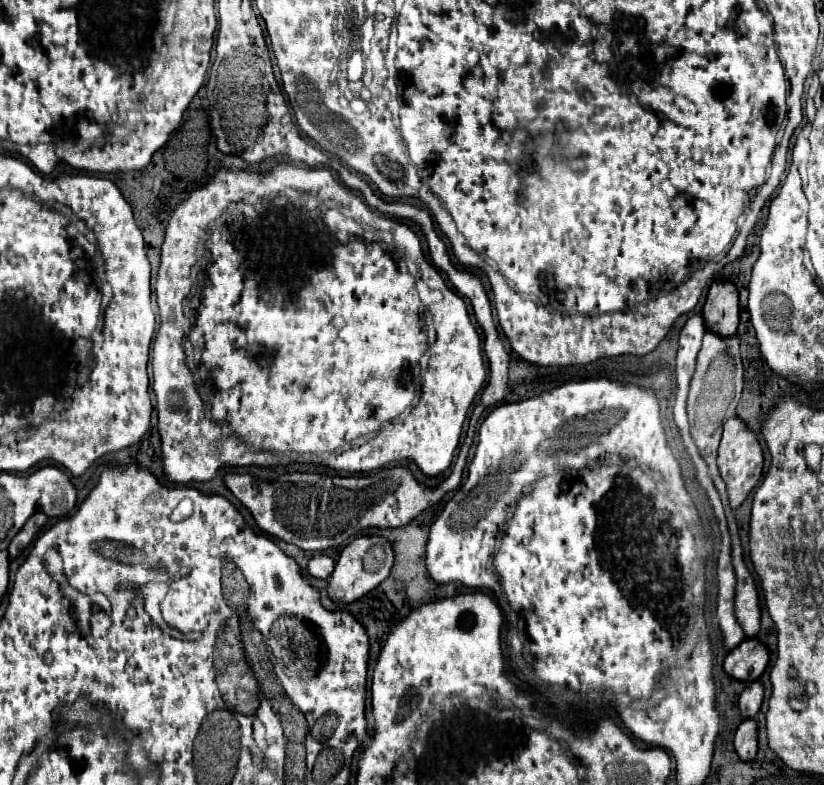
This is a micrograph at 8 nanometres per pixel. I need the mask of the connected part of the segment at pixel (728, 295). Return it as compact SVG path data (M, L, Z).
M717 280L711 284L705 306L705 326L721 336L731 336L739 326L739 292L731 280Z

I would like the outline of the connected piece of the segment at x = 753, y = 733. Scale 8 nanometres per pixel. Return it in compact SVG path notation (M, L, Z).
M743 720L735 732L735 750L741 760L753 760L757 754L757 720Z

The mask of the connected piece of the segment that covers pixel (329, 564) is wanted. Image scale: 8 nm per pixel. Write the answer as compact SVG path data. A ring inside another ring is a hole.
M317 554L309 560L309 566L307 566L307 572L315 578L329 578L331 572L335 568L335 560L327 554Z

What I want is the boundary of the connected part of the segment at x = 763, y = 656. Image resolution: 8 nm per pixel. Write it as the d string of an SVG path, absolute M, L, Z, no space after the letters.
M745 638L737 648L733 648L725 658L725 672L743 682L759 680L769 666L769 650L759 638Z

